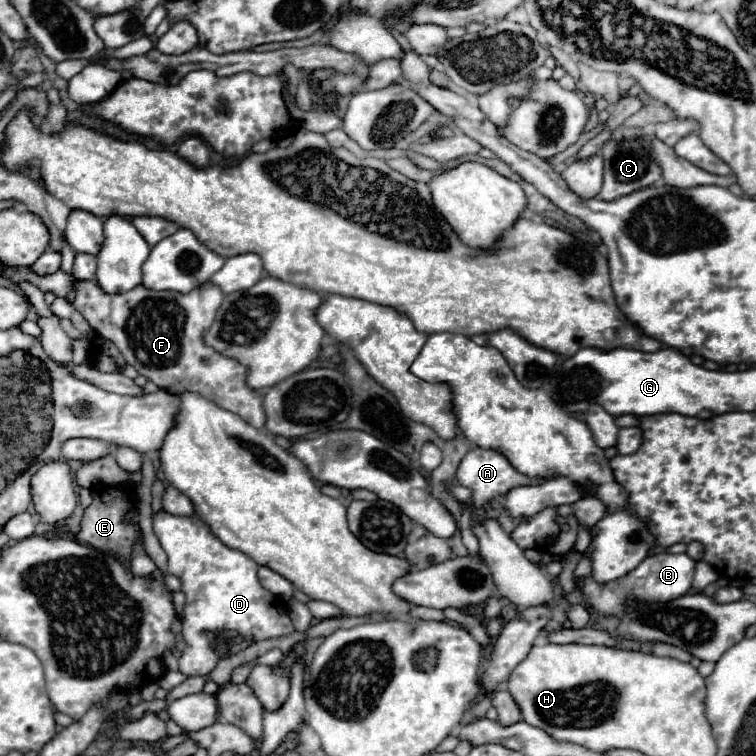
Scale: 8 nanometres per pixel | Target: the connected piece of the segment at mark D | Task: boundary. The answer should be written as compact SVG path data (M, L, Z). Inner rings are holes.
M159 512L153 516L155 534L169 556L169 572L179 576L185 594L183 632L185 648L179 656L179 672L189 676L205 676L219 662L213 650L215 636L225 630L237 632L253 640L279 638L291 634L293 622L281 598L265 590L257 580L257 562L239 550L225 546L199 516L173 516Z

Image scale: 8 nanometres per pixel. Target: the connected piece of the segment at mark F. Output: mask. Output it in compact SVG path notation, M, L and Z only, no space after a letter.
M3 264L3 278L13 284L29 282L41 292L53 292L57 298L69 296L71 290L77 290L71 306L85 316L89 326L103 338L115 342L115 346L125 356L127 364L133 366L141 376L147 376L159 388L173 394L197 392L207 400L217 402L221 408L241 416L253 428L265 426L265 408L263 392L253 390L247 384L249 368L237 358L223 356L205 342L205 334L213 324L217 310L223 304L225 294L213 282L205 282L193 292L169 292L169 290L151 290L135 286L129 292L107 294L99 288L97 280L75 280L71 274L57 270L47 276L35 274L31 268L17 268Z

